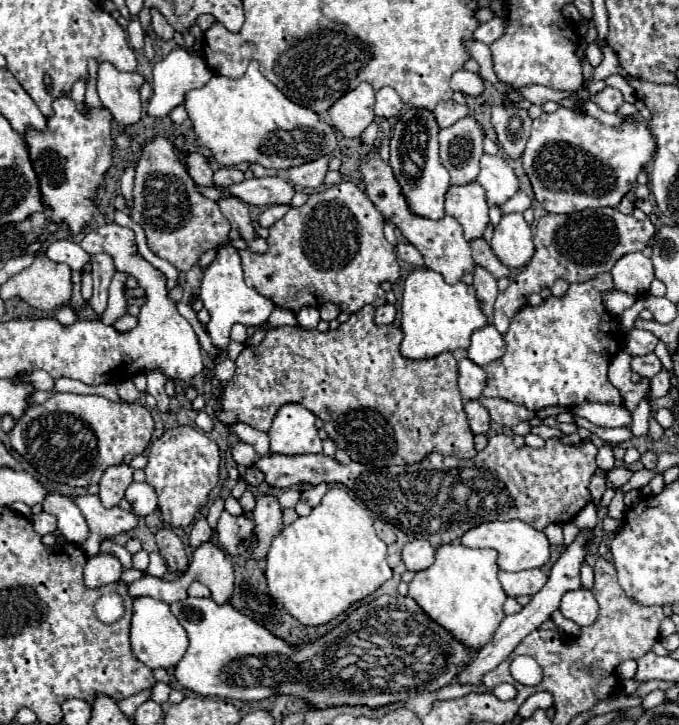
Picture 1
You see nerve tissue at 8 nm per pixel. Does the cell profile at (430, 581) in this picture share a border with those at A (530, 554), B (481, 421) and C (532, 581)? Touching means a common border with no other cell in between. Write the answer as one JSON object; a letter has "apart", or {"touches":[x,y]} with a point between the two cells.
{"A":{"touches":[482,548]},"B":"apart","C":{"touches":[501,584]}}

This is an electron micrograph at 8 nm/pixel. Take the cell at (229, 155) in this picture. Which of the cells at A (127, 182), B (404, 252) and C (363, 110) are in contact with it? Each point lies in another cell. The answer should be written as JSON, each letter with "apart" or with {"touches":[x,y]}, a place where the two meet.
{"A":"apart","B":"apart","C":{"touches":[331,124]}}

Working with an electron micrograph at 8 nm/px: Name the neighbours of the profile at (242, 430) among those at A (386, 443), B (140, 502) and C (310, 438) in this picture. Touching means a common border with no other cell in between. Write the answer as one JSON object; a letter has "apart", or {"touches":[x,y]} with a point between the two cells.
{"A":{"touches":[249,425]},"B":"apart","C":{"touches":[268,443]}}

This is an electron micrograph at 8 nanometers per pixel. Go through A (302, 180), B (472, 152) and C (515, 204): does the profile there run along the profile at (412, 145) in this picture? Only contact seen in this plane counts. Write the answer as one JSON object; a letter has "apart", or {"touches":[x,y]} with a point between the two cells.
{"A":"apart","B":{"touches":[439,158]},"C":"apart"}

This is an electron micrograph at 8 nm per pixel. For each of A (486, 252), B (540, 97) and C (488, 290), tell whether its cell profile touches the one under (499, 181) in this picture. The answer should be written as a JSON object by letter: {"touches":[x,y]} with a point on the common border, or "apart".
{"A":"apart","B":"apart","C":"apart"}

